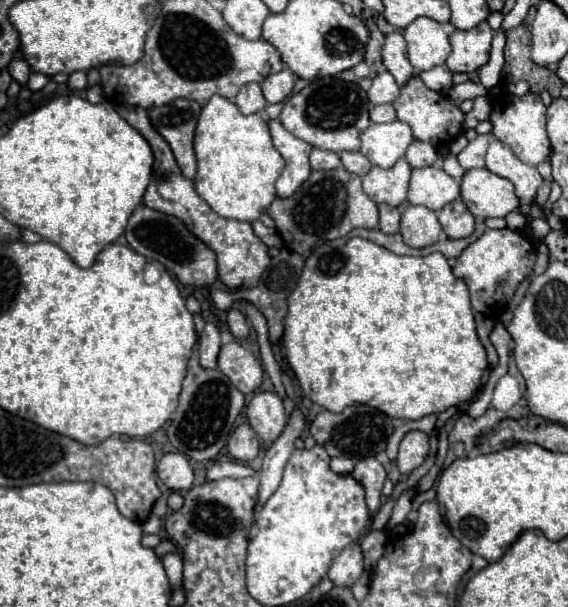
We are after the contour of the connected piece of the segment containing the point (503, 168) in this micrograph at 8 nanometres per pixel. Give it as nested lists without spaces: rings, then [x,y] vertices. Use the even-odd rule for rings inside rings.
[[[492,140],[488,154],[486,154],[486,168],[502,178],[508,178],[514,188],[516,188],[516,196],[522,202],[530,202],[534,200],[538,188],[542,186],[542,176],[538,174],[538,170],[534,166],[528,166],[524,162],[520,162],[514,152],[504,146],[498,140]]]

